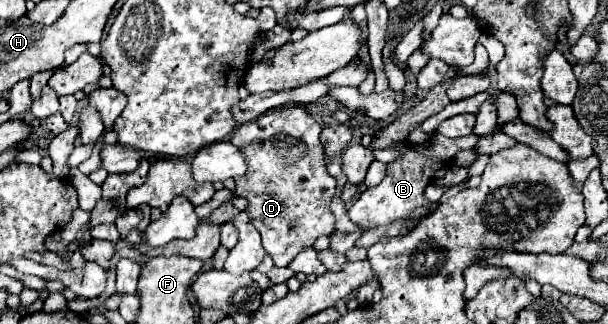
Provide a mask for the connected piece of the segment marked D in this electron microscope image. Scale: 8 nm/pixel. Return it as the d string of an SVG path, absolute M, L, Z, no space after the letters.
M279 106L269 110L267 114L259 116L253 122L241 124L233 136L231 142L243 150L247 160L247 172L241 178L235 178L237 182L237 196L243 196L249 200L247 214L253 222L253 226L259 230L265 252L273 258L275 266L289 266L289 262L303 250L309 248L319 236L331 234L335 228L335 218L329 210L329 202L335 194L335 178L325 168L325 150L321 146L319 134L321 124L311 118L311 114L301 106Z

